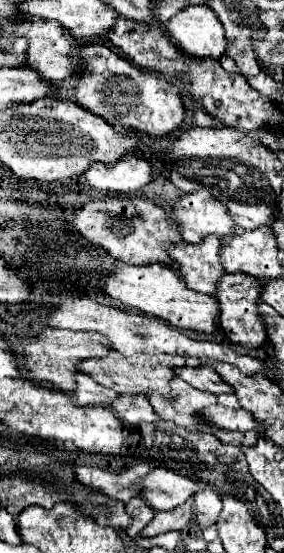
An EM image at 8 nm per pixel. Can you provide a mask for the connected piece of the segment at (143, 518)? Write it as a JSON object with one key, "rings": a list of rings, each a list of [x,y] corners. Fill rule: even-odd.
{"rings":[[[133,497],[127,505],[125,505],[127,515],[131,515],[131,523],[125,529],[127,537],[137,537],[139,531],[153,519],[153,509],[141,499],[141,497]]]}

